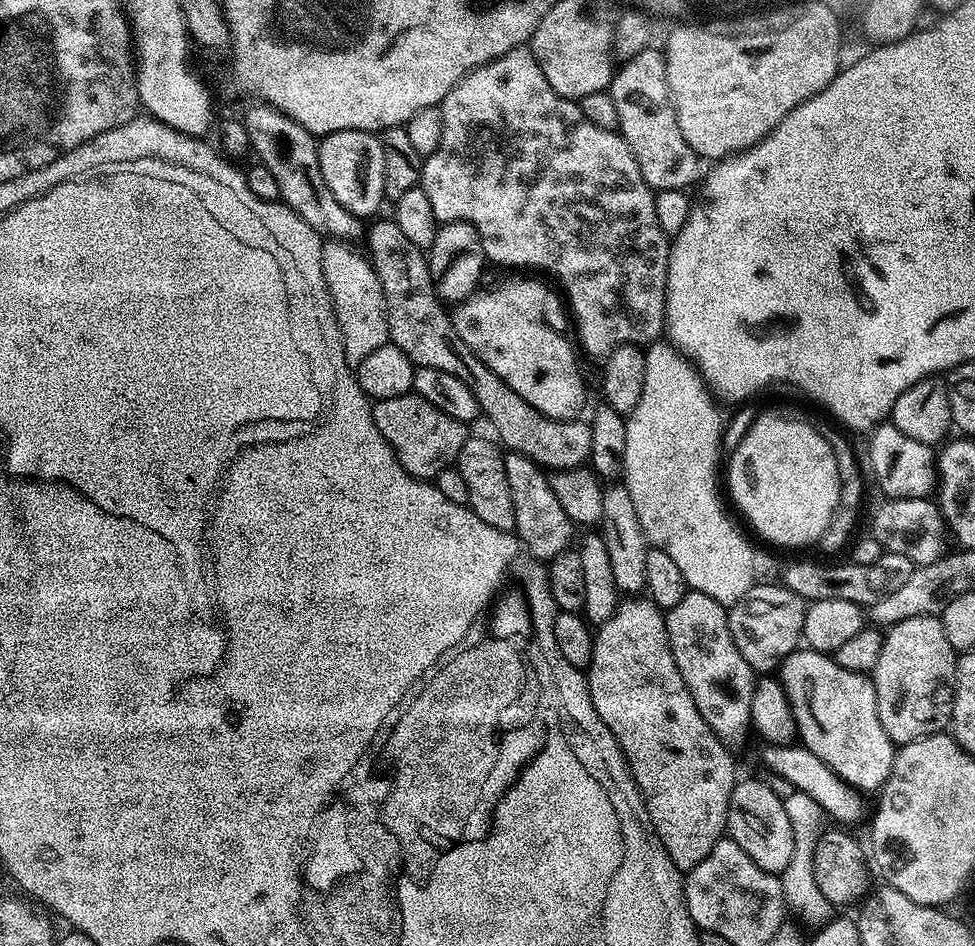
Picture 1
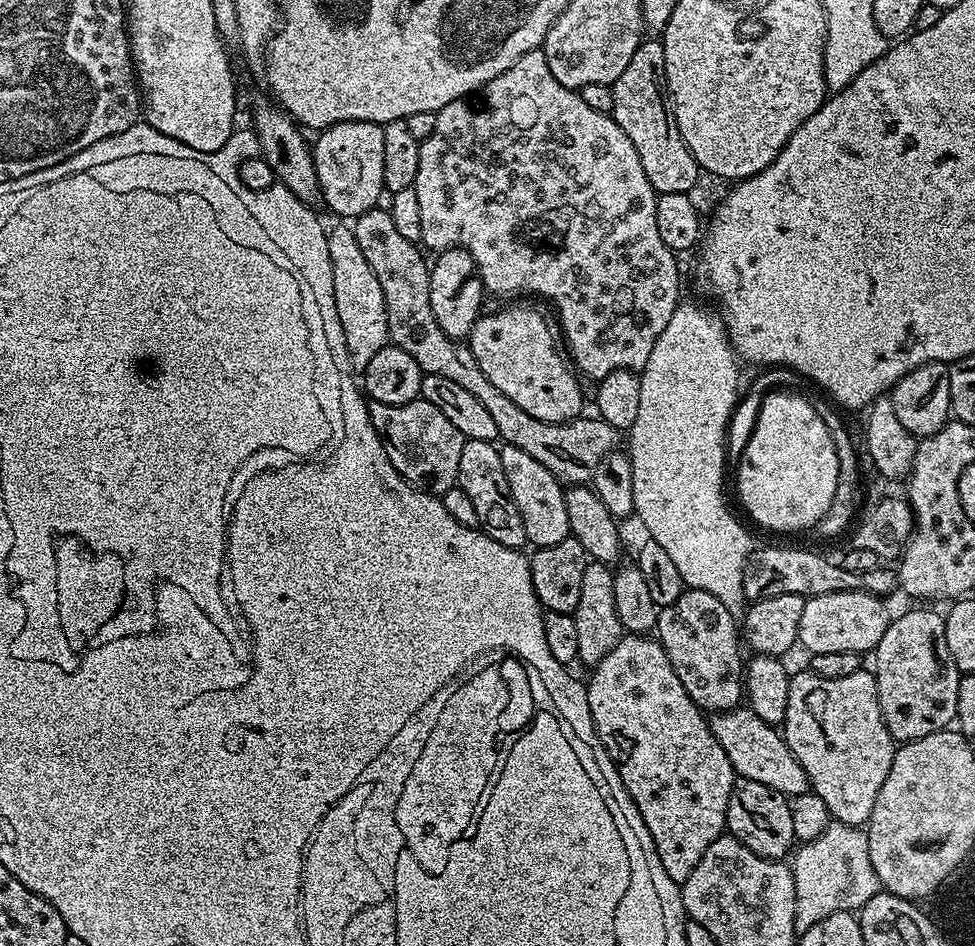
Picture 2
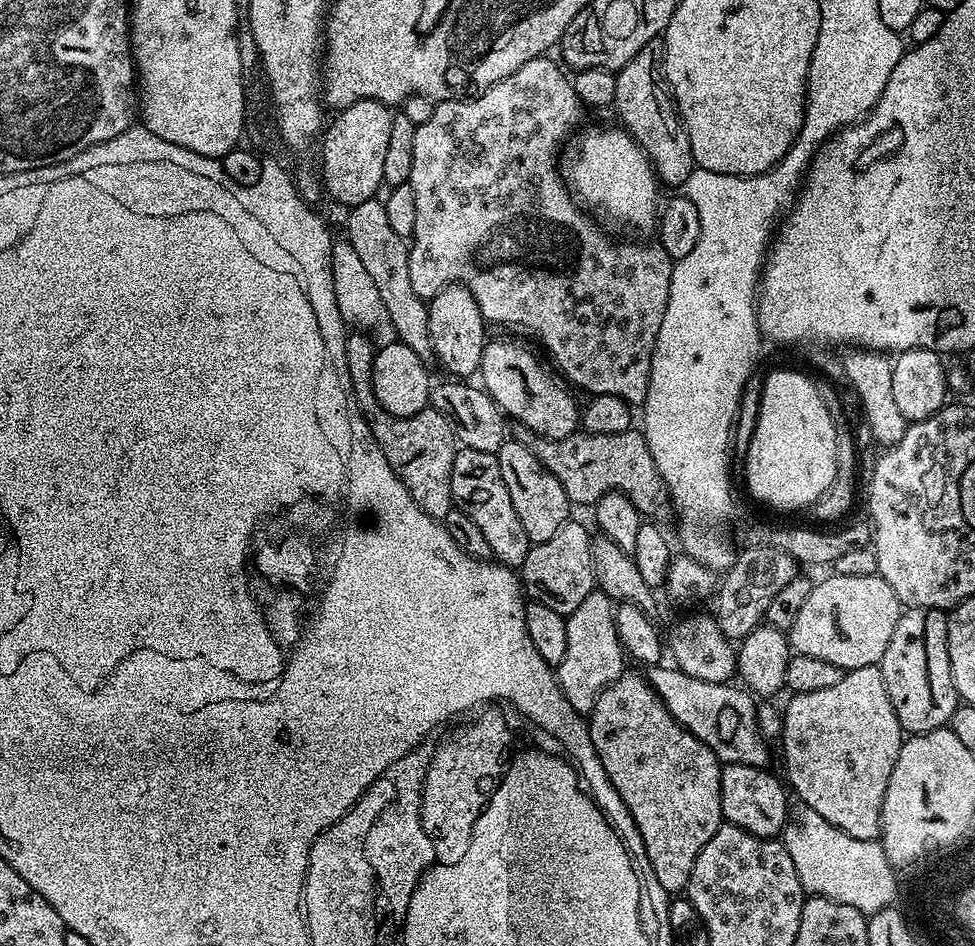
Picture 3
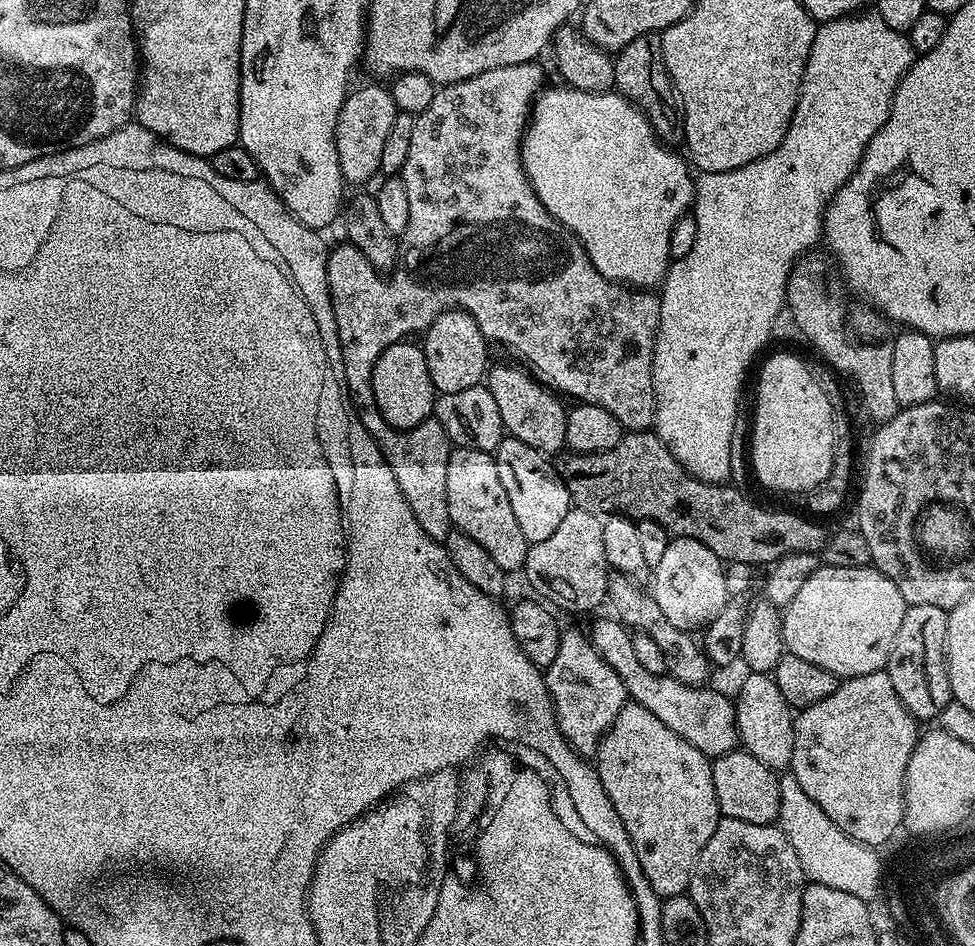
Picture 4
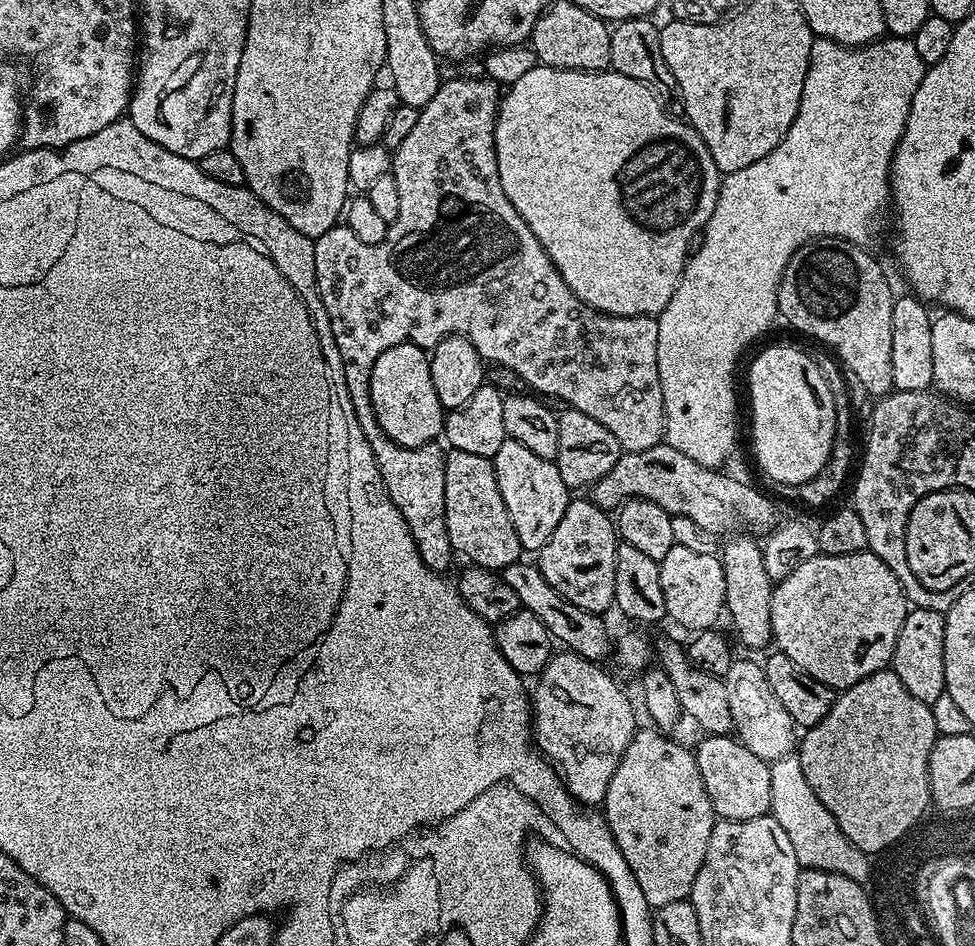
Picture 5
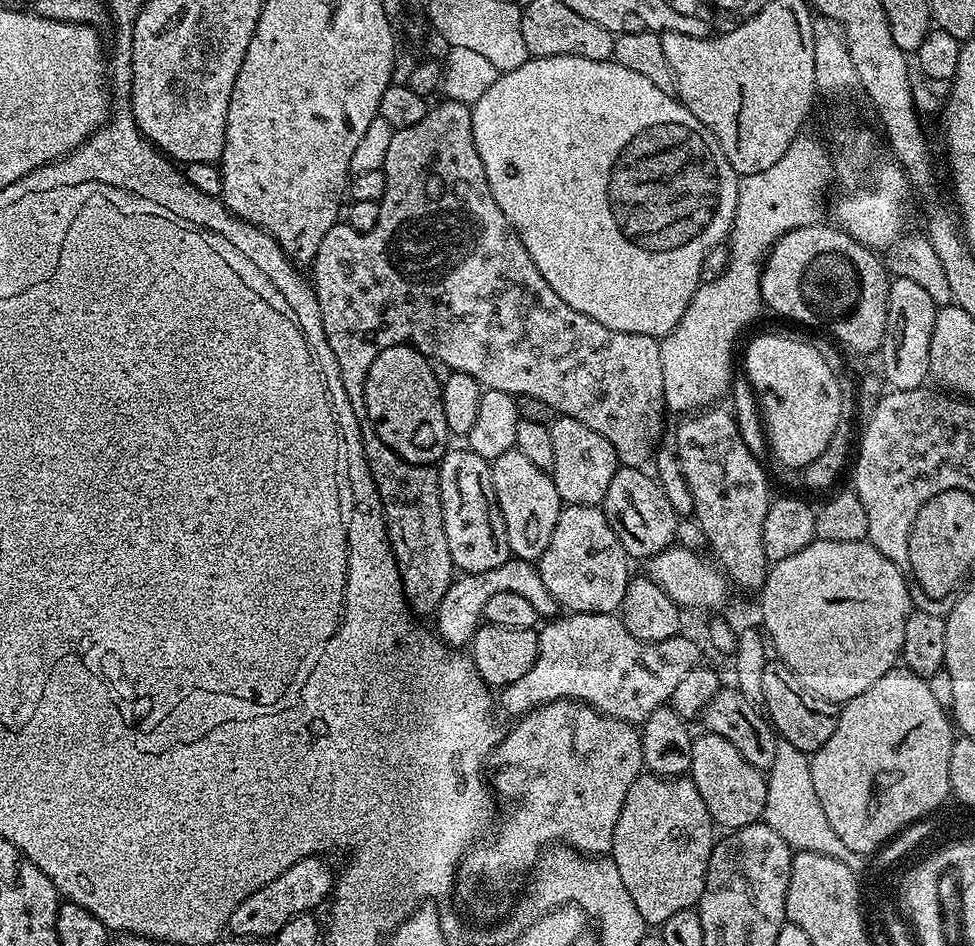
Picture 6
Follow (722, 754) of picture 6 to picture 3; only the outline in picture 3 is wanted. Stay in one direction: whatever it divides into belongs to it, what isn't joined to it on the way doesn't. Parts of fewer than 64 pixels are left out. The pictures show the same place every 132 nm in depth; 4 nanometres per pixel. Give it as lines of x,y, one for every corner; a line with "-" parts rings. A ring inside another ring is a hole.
724,764
721,767
720,815
727,823
761,838
776,838
783,833
784,826
790,819
789,793
782,780
780,785
779,778
771,776
770,773
768,768
755,768
741,764

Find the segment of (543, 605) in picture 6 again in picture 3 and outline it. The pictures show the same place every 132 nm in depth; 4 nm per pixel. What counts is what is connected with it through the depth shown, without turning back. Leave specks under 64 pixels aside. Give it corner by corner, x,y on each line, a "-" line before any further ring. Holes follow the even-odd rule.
649,667
646,679
662,698
666,710
670,710
672,717
686,731
697,736
716,755
717,760
724,764
769,767
769,741
760,730
760,717
755,704
757,701
753,693
732,682
702,682
698,678
690,678
690,674
686,674
681,668
664,667

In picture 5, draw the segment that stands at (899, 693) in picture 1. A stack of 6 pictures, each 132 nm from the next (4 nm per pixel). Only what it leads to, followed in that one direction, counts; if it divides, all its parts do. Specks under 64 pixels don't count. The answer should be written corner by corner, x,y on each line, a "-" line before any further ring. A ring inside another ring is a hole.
913,607
908,617
902,622
902,630
898,634
898,642
894,646
891,671
898,674
902,686
928,705
932,705
938,697
945,695
944,679
944,616
929,608

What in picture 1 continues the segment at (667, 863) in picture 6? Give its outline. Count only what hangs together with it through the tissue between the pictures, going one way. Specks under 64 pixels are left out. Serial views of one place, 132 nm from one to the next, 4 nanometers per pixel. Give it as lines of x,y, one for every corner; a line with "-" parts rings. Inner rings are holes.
647,598
621,599
609,620
595,629
594,654
592,655
592,663
586,669
586,679
590,698
594,702
594,710
598,710
598,721
603,727
608,728
620,743
624,759
628,761
628,768
632,771
632,777
636,779
641,796
644,797
647,823
651,824
657,832
657,836
661,839
662,846
666,848
674,866
679,868
681,873
688,873
691,868
698,866
698,862
702,862
706,858
706,854
710,854
710,850
714,850
716,843
725,835
728,822
728,803
732,788
736,785
738,773
736,773
736,764
732,761
733,753
724,747
724,743
714,734
714,730
710,730
710,726
706,726
702,714
698,714
698,706
694,706
694,698
690,698
690,690
686,690
686,682
682,682
682,674
678,674
678,666
674,666
674,654
670,650
670,642
664,625
664,612
653,600

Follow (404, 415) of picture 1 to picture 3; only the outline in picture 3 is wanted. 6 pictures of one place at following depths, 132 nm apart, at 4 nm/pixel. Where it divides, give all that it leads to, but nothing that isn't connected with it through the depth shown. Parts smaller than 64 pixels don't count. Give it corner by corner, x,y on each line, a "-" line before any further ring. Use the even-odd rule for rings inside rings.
352,334
346,339
346,366
350,370
352,393
364,419
372,428
374,438
386,454
386,462
408,487
412,500
428,516
442,522
454,507
452,502
452,467
458,451
458,441
450,422
442,414
425,410
413,416
395,416
376,401
372,392
372,357
374,345
367,335

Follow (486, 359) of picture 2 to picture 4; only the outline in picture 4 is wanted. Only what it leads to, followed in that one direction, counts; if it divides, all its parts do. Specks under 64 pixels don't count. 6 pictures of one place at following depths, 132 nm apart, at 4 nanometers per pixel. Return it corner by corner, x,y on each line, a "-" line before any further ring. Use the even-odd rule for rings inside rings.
500,364
495,368
496,365
487,373
486,386
490,394
494,394
494,402
498,402
498,414
502,414
505,433
526,442
526,446
534,446
534,450
539,452
563,453
566,448
568,417
565,405
560,405
555,400
557,397
523,367
511,368
508,364

